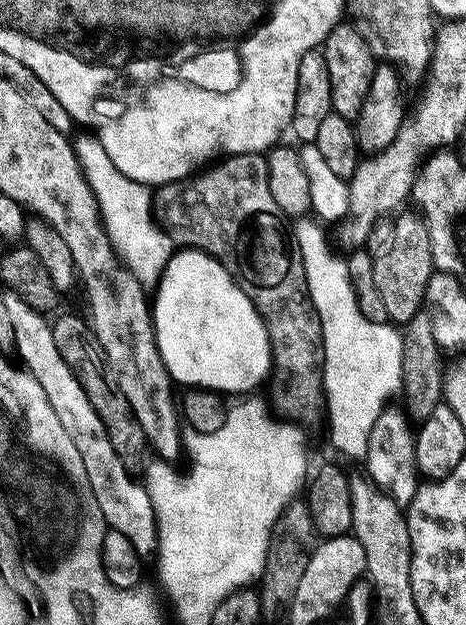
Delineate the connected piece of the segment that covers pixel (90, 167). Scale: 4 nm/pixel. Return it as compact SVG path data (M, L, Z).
M94 135L86 136L74 138L75 154L89 187L95 192L99 214L107 226L111 245L119 254L120 262L127 266L142 285L154 286L162 276L167 260L173 255L173 242L153 216L152 190L139 181L129 179L129 175L117 171L113 159L109 159L99 140Z

